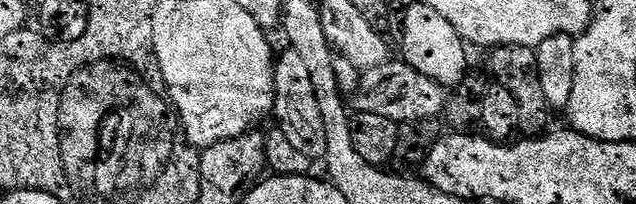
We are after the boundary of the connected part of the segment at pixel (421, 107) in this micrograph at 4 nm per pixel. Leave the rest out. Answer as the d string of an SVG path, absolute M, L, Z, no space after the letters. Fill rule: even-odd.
M388 60L379 67L366 71L362 75L361 90L362 93L354 99L354 109L358 113L385 116L400 124L438 119L439 113L442 110L444 113L449 102L449 94L444 86L429 80L429 76L421 76L402 60ZM364 92L367 94L363 94Z

